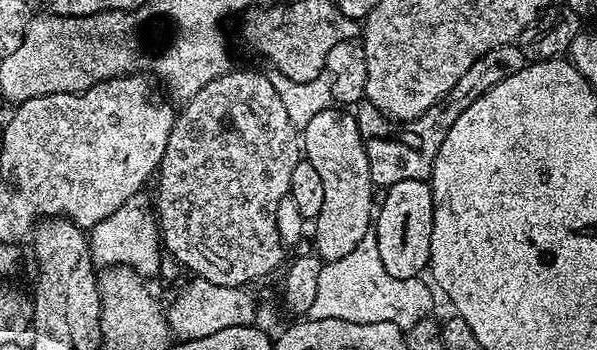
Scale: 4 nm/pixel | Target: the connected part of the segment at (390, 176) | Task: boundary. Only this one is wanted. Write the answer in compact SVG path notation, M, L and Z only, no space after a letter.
M518 43L489 50L489 54L477 58L477 62L473 62L473 66L469 66L469 70L461 74L457 86L453 86L453 90L449 90L438 104L433 105L429 111L424 112L415 120L402 121L396 127L399 129L392 136L383 136L387 132L387 124L389 125L388 117L378 112L372 104L360 102L354 105L353 115L364 142L373 184L386 190L397 182L430 181L433 162L437 158L437 150L441 150L443 135L450 130L455 119L473 102L477 102L481 94L497 86L497 82L505 82L505 78L517 74L517 70L521 70L524 66L525 53L521 51Z

